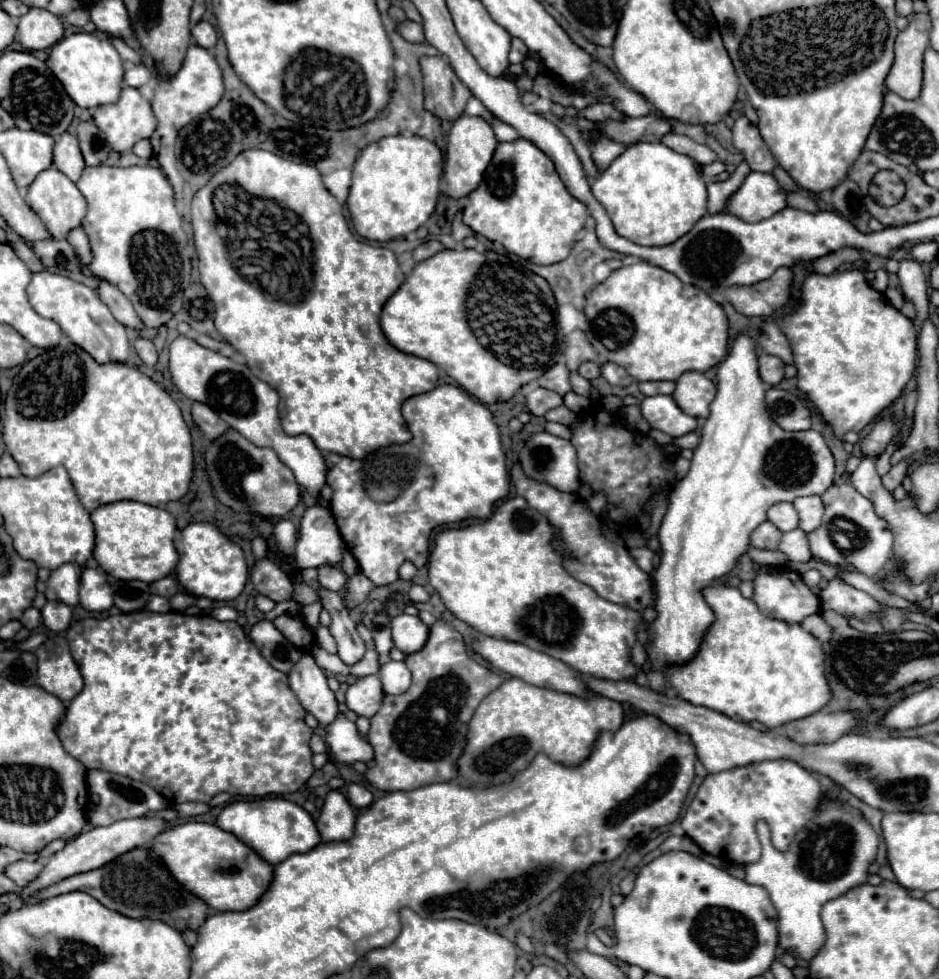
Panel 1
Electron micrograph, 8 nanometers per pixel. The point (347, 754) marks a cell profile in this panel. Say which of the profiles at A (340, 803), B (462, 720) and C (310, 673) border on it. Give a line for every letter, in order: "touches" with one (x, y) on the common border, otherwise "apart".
A: apart
B: touches (370, 745)
C: touches (333, 721)

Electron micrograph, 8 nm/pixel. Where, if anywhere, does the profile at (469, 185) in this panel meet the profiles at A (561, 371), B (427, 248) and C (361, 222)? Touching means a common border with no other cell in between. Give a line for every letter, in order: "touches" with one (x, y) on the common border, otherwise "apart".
A: apart
B: apart
C: touches (442, 171)

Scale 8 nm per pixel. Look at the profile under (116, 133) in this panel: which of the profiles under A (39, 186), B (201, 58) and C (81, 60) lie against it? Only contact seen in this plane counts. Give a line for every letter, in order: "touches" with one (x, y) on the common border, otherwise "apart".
A: apart
B: touches (156, 122)
C: touches (108, 104)

